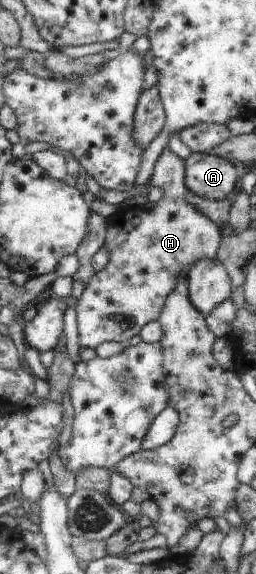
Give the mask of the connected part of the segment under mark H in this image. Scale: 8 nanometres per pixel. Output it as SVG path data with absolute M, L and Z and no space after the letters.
M168 147L156 164L156 171L152 178L152 186L163 188L165 198L158 202L155 208L137 206L118 209L116 213L109 216L106 244L110 261L102 271L91 278L89 286L85 288L76 306L81 349L97 350L101 344L109 340L125 342L135 338L137 334L141 335L148 324L159 321L164 315L169 296L177 288L183 272L191 272L193 264L201 260L219 258L224 233L214 220L191 204L187 194L190 190L186 181L187 170L186 160L177 156Z

